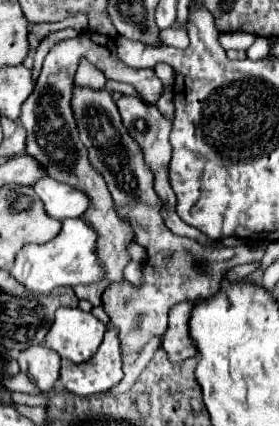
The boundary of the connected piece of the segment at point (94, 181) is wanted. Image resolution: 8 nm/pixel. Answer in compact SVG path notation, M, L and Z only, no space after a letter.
M74 37L74 39L58 41L50 49L50 53L44 59L42 73L38 77L36 89L28 97L28 101L22 105L20 123L28 133L26 153L30 157L34 157L44 167L48 177L58 179L60 183L66 183L66 185L86 193L88 199L90 199L90 205L80 219L86 225L90 225L98 235L96 247L98 247L98 257L102 259L102 265L106 269L106 275L98 283L78 285L78 287L74 287L74 291L76 291L78 299L88 299L93 307L96 307L102 304L102 293L106 289L106 283L124 279L122 271L124 271L126 263L130 261L130 257L126 253L126 243L132 241L134 233L130 231L130 225L126 221L118 219L118 215L114 211L112 195L106 189L104 179L94 171L94 167L90 167L88 151L86 151L86 147L82 147L80 139L78 139L78 129L76 129L76 123L74 123L74 115L70 111L70 95L72 95L74 75L76 75L76 67L80 63L80 59L88 59L92 65L96 65L106 75L106 79L130 83L144 97L146 103L156 103L160 99L162 83L156 77L154 69L132 69L132 67L122 65L122 61L116 55L114 39L104 37L104 43L96 43L94 37Z

